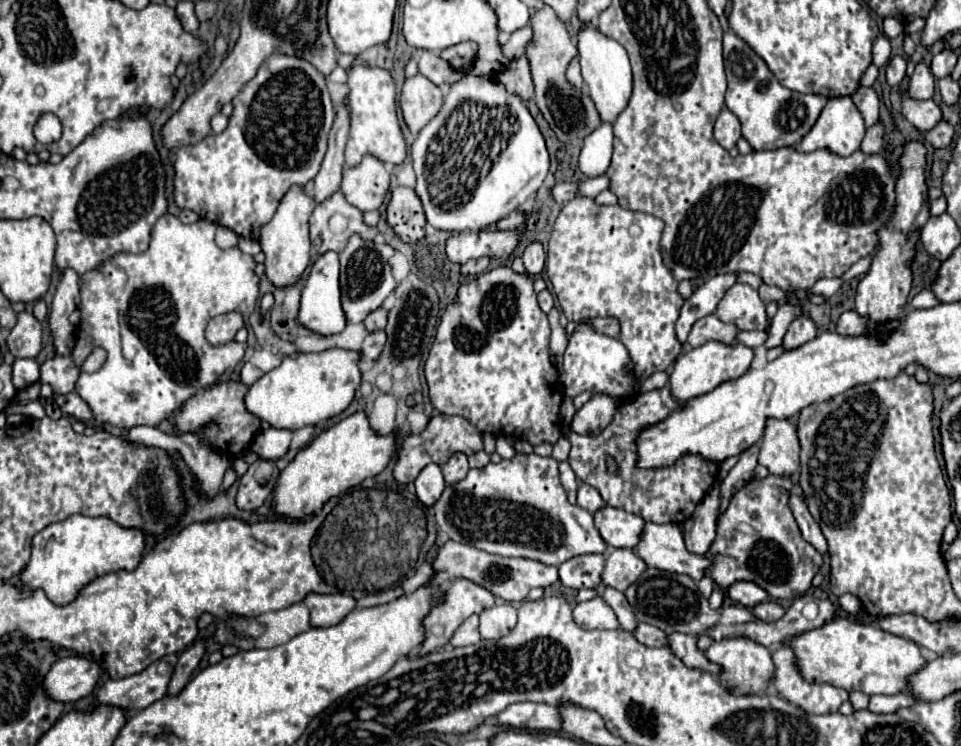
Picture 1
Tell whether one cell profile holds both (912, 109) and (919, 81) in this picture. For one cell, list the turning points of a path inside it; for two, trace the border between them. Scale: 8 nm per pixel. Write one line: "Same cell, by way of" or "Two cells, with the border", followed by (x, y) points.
Two cells, with the border (907, 89), (910, 93), (910, 96), (912, 96), (912, 98), (915, 98), (916, 100), (936, 98)

